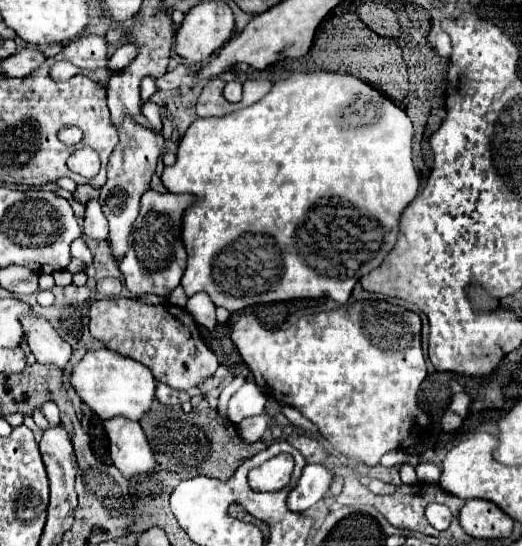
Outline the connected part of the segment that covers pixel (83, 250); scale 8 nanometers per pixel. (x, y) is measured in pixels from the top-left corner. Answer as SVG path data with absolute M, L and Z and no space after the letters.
M78 238L72 242L70 246L72 257L80 260L85 265L92 264L93 256L90 249L87 246L81 247L81 245L87 245L82 238Z

